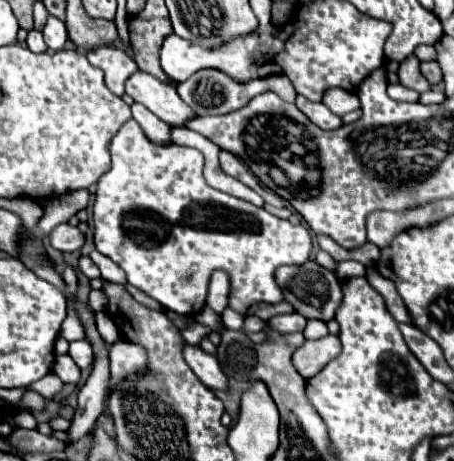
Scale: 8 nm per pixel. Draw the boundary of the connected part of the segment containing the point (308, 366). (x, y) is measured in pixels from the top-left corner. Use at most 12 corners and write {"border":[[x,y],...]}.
{"border":[[335,335],[305,343],[293,353],[302,377],[317,375],[339,353]]}

